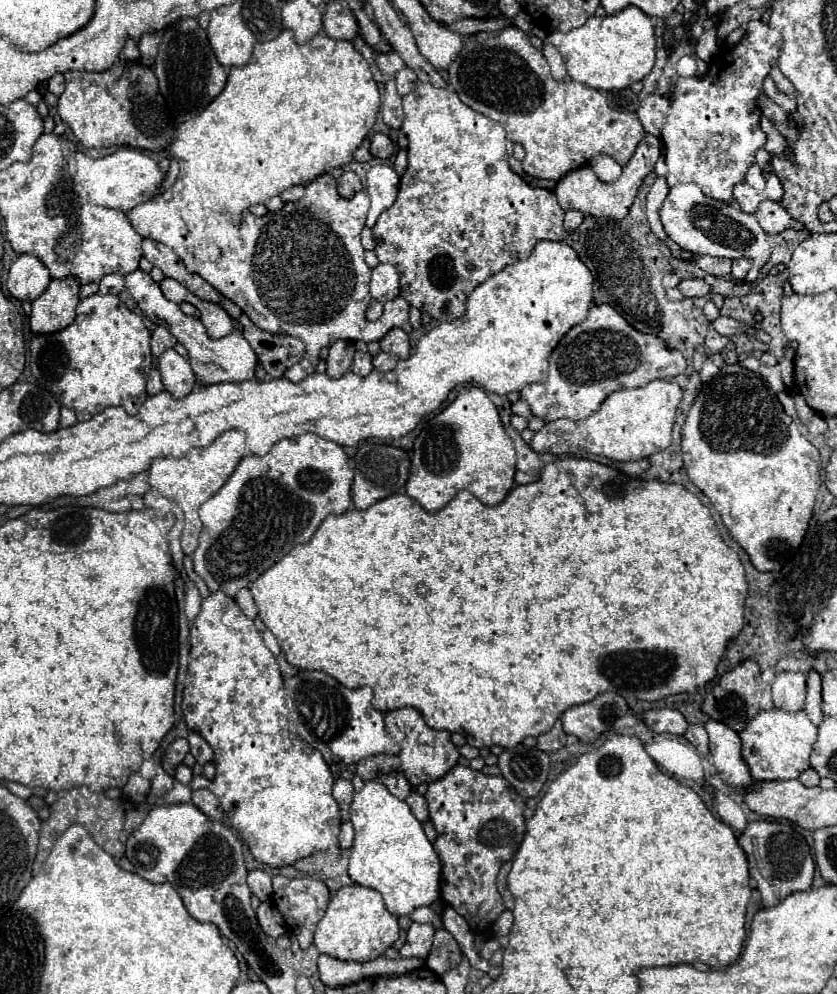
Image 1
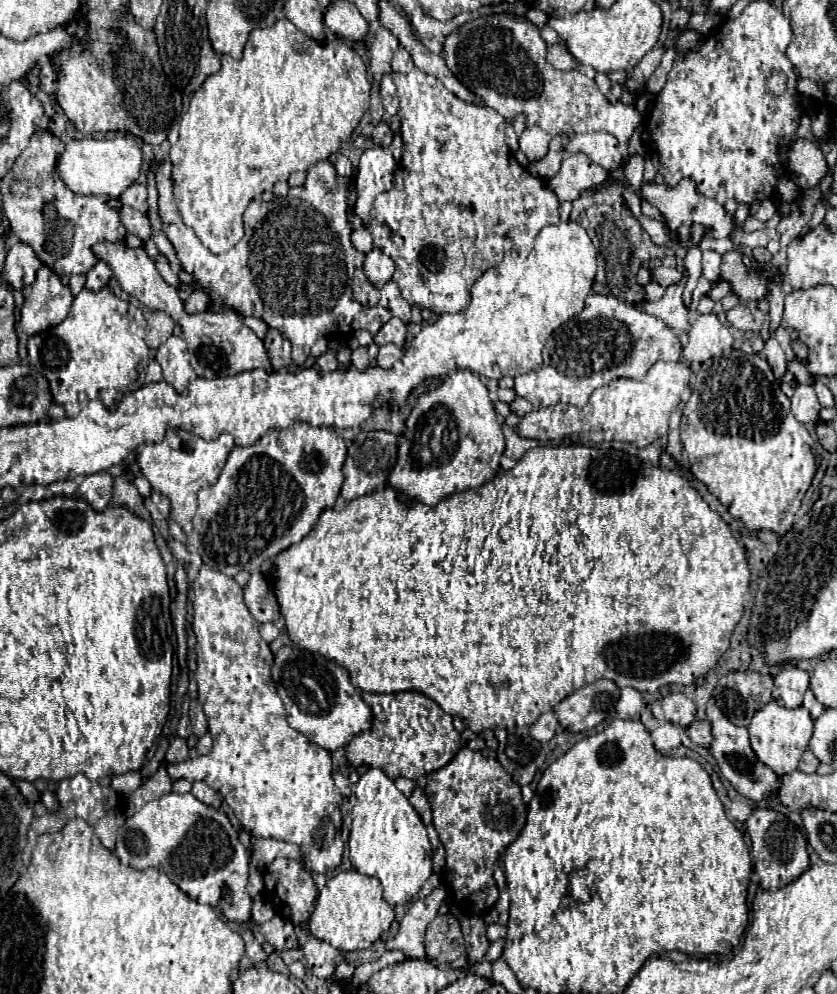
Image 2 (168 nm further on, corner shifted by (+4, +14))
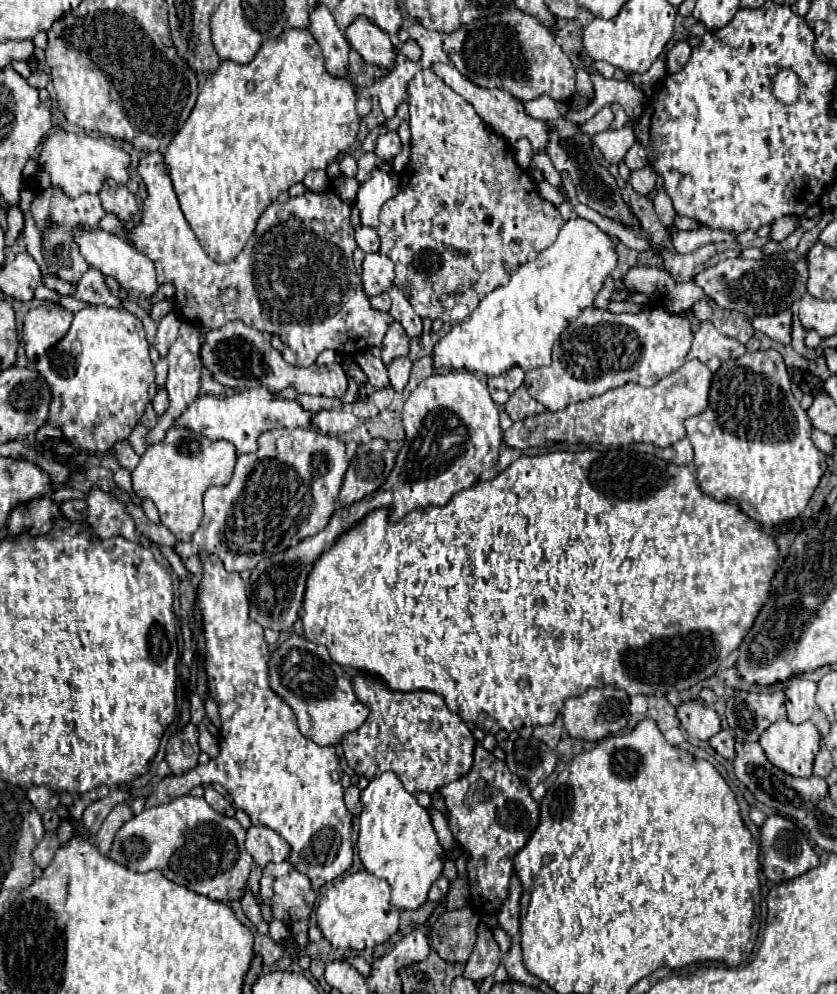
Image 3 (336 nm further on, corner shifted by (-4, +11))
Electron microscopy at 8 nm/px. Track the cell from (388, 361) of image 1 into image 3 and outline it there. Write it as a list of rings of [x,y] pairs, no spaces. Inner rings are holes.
[[[396,357],[390,361],[388,365],[388,375],[390,375],[390,383],[392,387],[402,393],[404,385],[408,383],[408,375],[410,375],[410,367],[412,367],[412,361],[408,357]]]

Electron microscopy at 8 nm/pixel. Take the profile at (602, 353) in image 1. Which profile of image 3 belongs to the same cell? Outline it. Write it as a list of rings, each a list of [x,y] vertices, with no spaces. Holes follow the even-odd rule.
[[[652,305],[650,311],[642,311],[642,313],[620,314],[612,314],[607,309],[588,307],[560,335],[560,341],[552,349],[552,365],[528,371],[524,377],[524,385],[528,393],[536,401],[540,401],[548,411],[560,411],[570,403],[592,399],[596,395],[606,393],[608,389],[622,387],[628,381],[650,387],[658,383],[662,377],[676,371],[680,365],[684,365],[692,345],[692,337],[694,335],[690,331],[690,323],[686,316],[672,315],[664,311],[662,305]]]

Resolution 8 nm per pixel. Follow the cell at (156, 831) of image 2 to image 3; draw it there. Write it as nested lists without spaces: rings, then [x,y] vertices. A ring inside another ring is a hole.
[[[184,795],[166,805],[144,809],[132,817],[114,837],[108,857],[132,871],[162,871],[170,881],[206,895],[214,901],[240,901],[248,887],[248,875],[254,859],[244,847],[246,831],[236,819],[216,813],[204,797]]]

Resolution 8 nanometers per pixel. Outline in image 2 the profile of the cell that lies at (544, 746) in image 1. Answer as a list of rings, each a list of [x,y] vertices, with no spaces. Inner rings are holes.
[[[550,710],[550,712],[542,714],[542,716],[530,726],[530,736],[544,744],[544,742],[548,742],[548,740],[553,738],[558,726],[558,718],[556,718],[556,714]]]

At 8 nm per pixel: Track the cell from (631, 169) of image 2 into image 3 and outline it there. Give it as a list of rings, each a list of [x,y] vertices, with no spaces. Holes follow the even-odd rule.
[[[636,141],[630,147],[630,151],[626,153],[624,163],[630,167],[630,171],[638,171],[638,169],[648,167],[648,153],[646,153],[646,149],[644,149],[644,145],[640,141]]]

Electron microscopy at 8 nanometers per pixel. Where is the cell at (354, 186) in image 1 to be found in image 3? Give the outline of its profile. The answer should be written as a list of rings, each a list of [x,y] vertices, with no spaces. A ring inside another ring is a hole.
[[[344,155],[342,161],[340,161],[340,169],[346,177],[356,177],[356,171],[358,171],[358,163],[350,157],[350,155]]]

